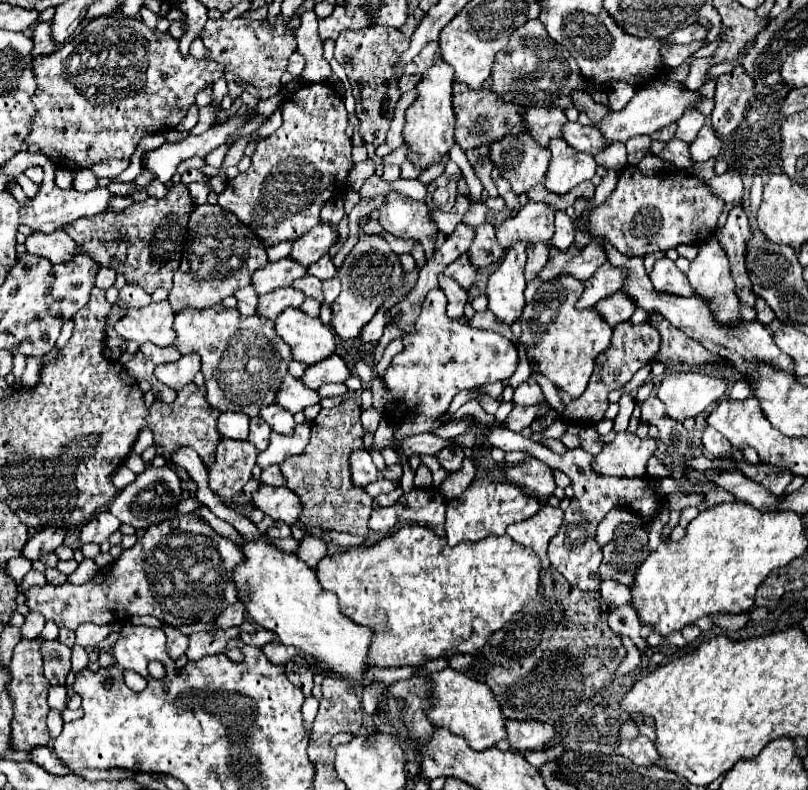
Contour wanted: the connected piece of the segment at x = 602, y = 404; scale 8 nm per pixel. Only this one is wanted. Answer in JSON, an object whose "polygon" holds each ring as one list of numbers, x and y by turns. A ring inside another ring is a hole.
{"polygon":[[630,320,620,322,614,328,614,336,610,342,610,348,602,352,596,358,596,368,594,374,580,398,572,398,566,392,558,390,558,396,564,404,564,410,560,412,560,418,564,418,570,424,580,424,580,426,594,426,604,418,604,412,608,408,608,394,620,386,624,386,642,366,646,366,660,350,662,338,656,330,656,326,644,322,644,324,632,324]]}

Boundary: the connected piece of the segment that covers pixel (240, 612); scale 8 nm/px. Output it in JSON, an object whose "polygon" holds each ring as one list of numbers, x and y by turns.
{"polygon":[[236,600,234,604,230,604,216,620,218,628,228,628,228,626,240,626,246,620,246,606,242,604,242,600]]}

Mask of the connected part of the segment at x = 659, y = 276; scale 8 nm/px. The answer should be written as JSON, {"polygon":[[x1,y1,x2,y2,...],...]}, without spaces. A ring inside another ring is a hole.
{"polygon":[[662,258,654,264,650,280,652,280,654,288,658,288,662,292,670,292,670,294,678,294,678,296,694,294,694,288,690,286,686,274,682,270,678,270,678,266,670,258]]}

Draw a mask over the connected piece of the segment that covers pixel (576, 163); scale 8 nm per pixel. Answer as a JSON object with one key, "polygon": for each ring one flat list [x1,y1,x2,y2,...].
{"polygon":[[556,138,548,148,552,152,552,160,544,186,550,192,566,194,580,182,594,178,598,164,594,162,592,154,574,150,568,142,564,142,564,138]]}

